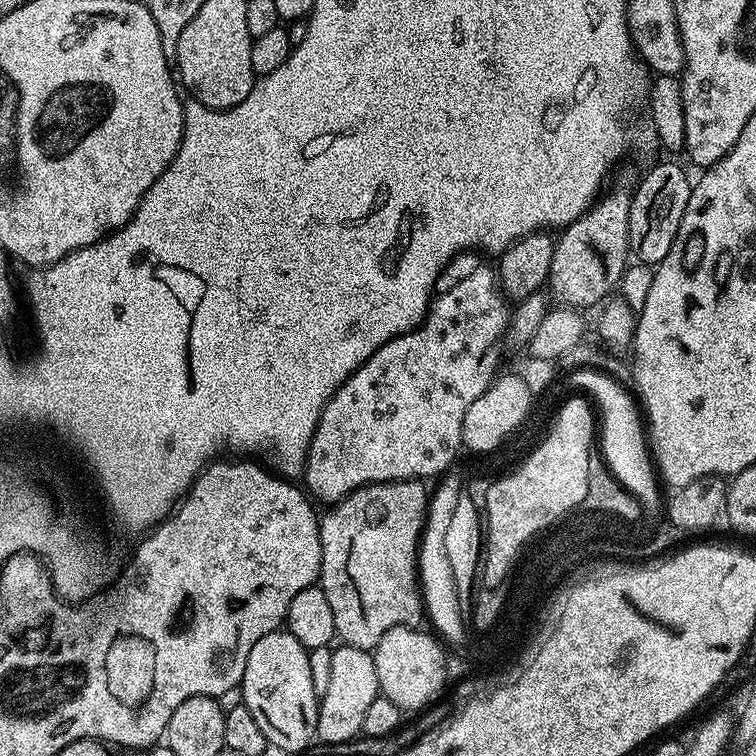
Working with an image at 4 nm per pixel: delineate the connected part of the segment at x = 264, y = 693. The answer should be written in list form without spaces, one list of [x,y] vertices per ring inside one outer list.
[[[277,630],[258,638],[250,658],[246,658],[246,674],[238,689],[239,699],[254,714],[262,734],[266,734],[273,749],[300,752],[316,740],[316,727],[320,713],[320,697],[310,678],[309,649],[298,642],[287,630]]]

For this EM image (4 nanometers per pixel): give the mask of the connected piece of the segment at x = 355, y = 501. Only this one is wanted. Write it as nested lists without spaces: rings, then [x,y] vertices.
[[[391,480],[385,484],[367,484],[365,488],[355,488],[349,496],[341,500],[339,504],[333,504],[327,509],[328,513],[319,517],[320,541],[322,542],[322,566],[320,567],[320,578],[318,587],[326,594],[326,599],[330,602],[330,611],[334,614],[334,626],[337,637],[344,644],[349,644],[355,648],[361,648],[367,652],[372,652],[382,642],[382,634],[386,630],[394,630],[399,624],[409,626],[419,625],[422,618],[422,597],[421,585],[418,583],[417,557],[420,550],[421,535],[425,526],[425,513],[428,510],[430,492],[423,488],[420,480]]]

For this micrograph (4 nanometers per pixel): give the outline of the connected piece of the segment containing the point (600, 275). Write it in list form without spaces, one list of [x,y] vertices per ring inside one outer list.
[[[635,175],[614,180],[611,181],[612,189],[610,184],[588,211],[555,237],[554,258],[550,262],[546,288],[557,305],[587,310],[591,304],[607,301],[630,264],[630,202],[638,180]]]

